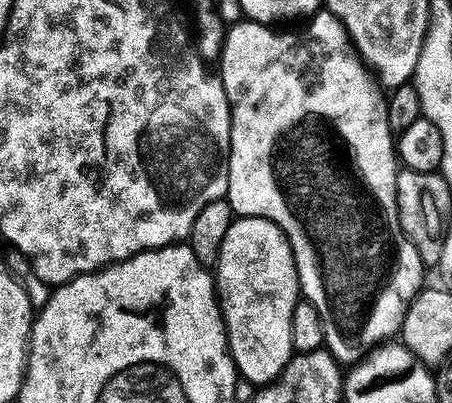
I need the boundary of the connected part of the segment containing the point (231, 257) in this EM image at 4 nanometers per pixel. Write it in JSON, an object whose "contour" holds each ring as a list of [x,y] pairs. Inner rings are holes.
{"contour":[[[261,216],[233,219],[230,230],[226,230],[226,238],[222,238],[222,250],[214,265],[214,283],[228,333],[228,350],[236,363],[237,373],[256,384],[252,386],[263,386],[278,380],[280,372],[294,355],[290,322],[294,318],[296,301],[302,296],[294,254],[284,231],[273,220]]]}

